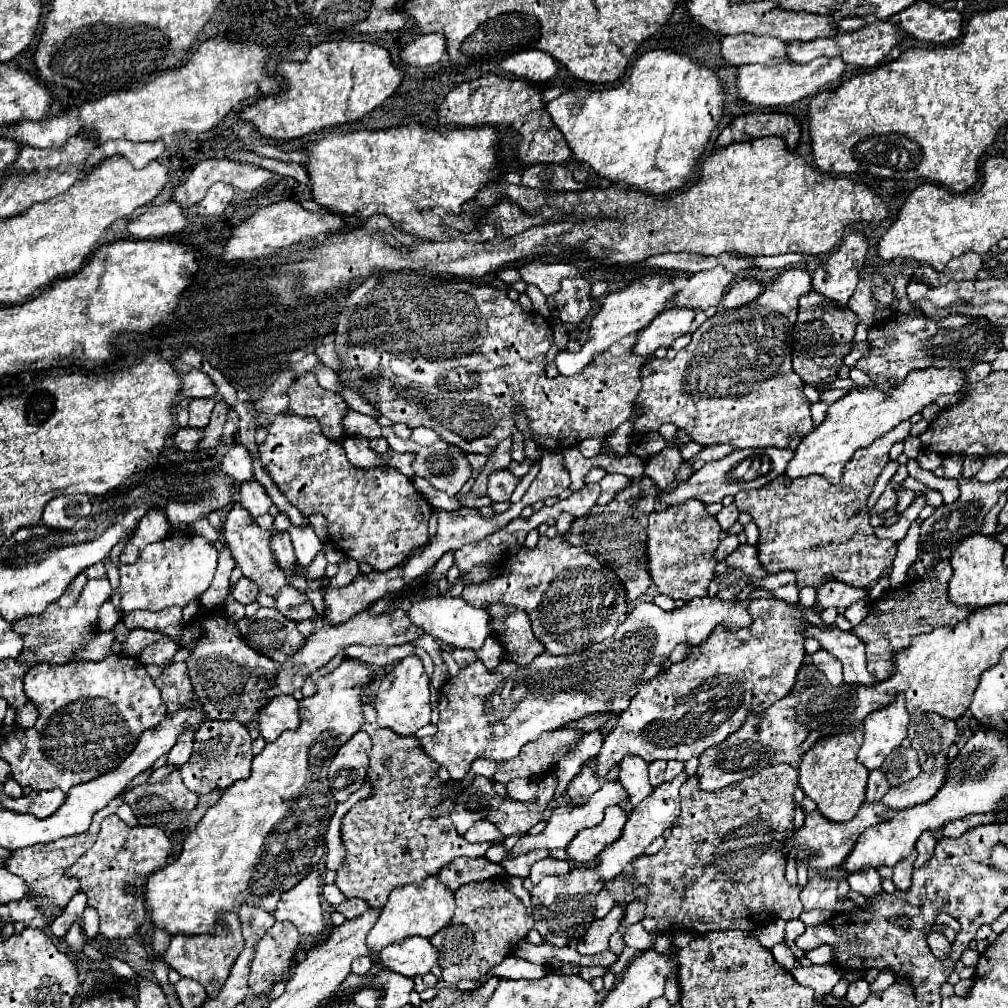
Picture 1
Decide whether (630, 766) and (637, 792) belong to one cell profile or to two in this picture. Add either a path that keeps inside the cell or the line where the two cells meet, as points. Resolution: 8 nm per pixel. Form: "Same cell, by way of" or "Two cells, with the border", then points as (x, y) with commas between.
Same cell, by way of (638, 776)

